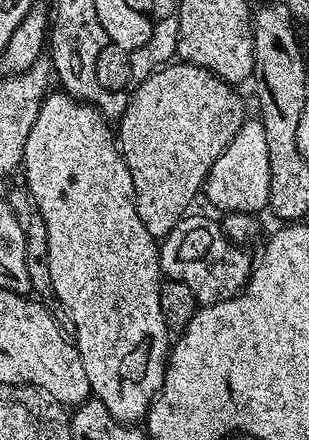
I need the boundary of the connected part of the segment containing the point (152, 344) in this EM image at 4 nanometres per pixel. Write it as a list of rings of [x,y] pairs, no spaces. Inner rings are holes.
[[[62,91],[48,92],[25,140],[21,172],[35,200],[34,208],[45,219],[47,277],[75,328],[75,348],[81,355],[94,400],[105,403],[109,415],[119,421],[139,423],[155,402],[167,370],[169,330],[161,315],[159,247],[156,238],[145,231],[141,215],[137,215],[133,175],[129,175],[129,167],[107,125],[92,105]]]

